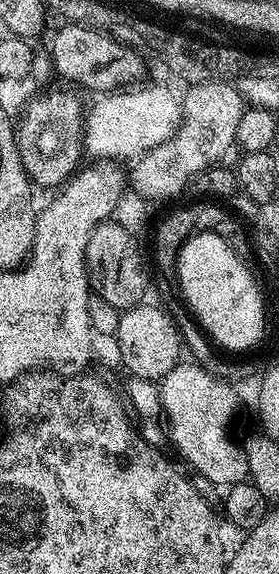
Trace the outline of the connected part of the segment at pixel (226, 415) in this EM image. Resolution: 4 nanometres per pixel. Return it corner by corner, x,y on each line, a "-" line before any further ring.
180,362
169,374
165,374
159,384
159,398
163,406
165,428
170,443
204,476
215,484
230,486
248,479
247,460
244,449
231,437
231,419
235,416
235,392
227,385
221,375
215,375
209,369
194,362

